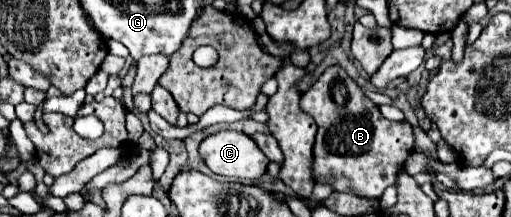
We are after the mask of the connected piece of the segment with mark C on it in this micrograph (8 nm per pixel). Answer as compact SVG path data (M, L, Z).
M220 130L206 136L198 152L214 174L226 178L256 180L268 166L268 158L260 152L256 142L238 130Z

